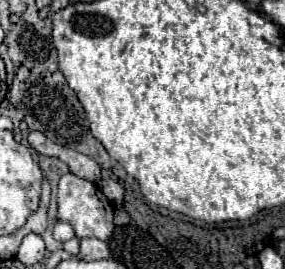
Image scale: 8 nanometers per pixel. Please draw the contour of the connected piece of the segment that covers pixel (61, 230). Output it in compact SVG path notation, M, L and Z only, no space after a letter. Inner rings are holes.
M57 221L55 223L55 231L53 231L53 237L57 239L57 241L67 241L67 239L71 239L71 237L75 237L75 231L71 229L71 225L67 225L67 221Z

